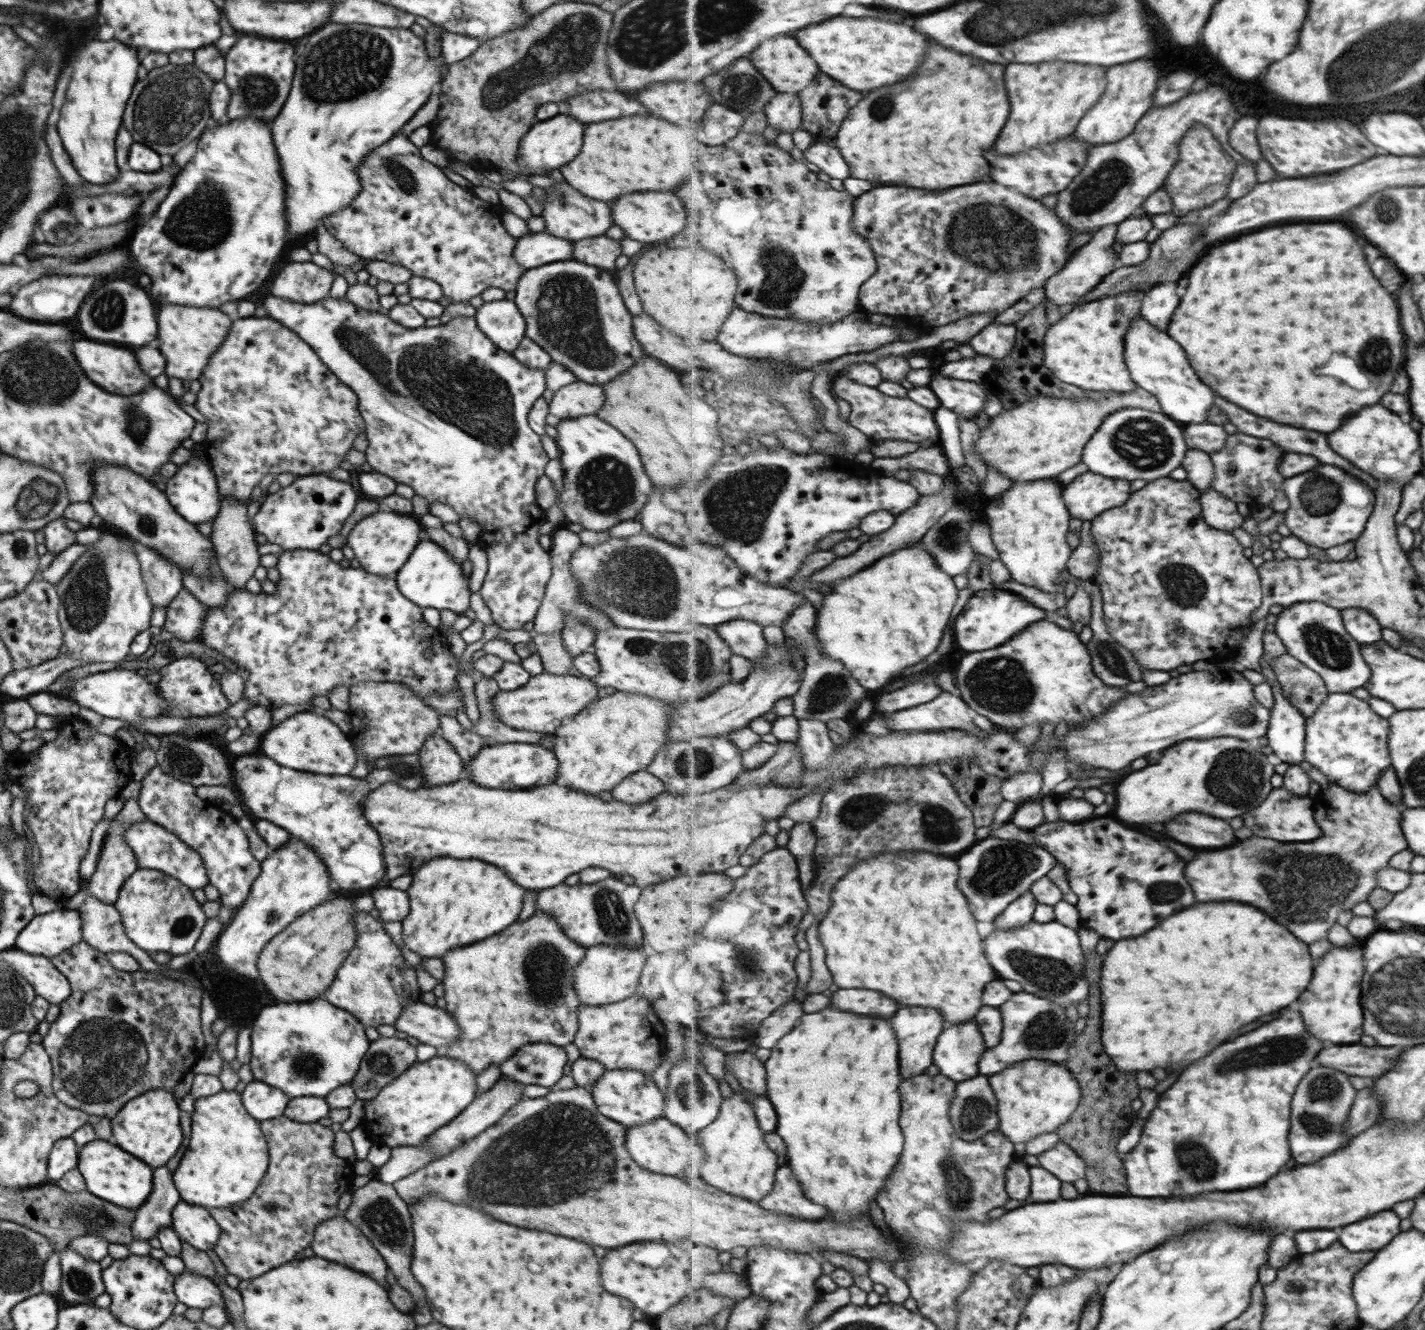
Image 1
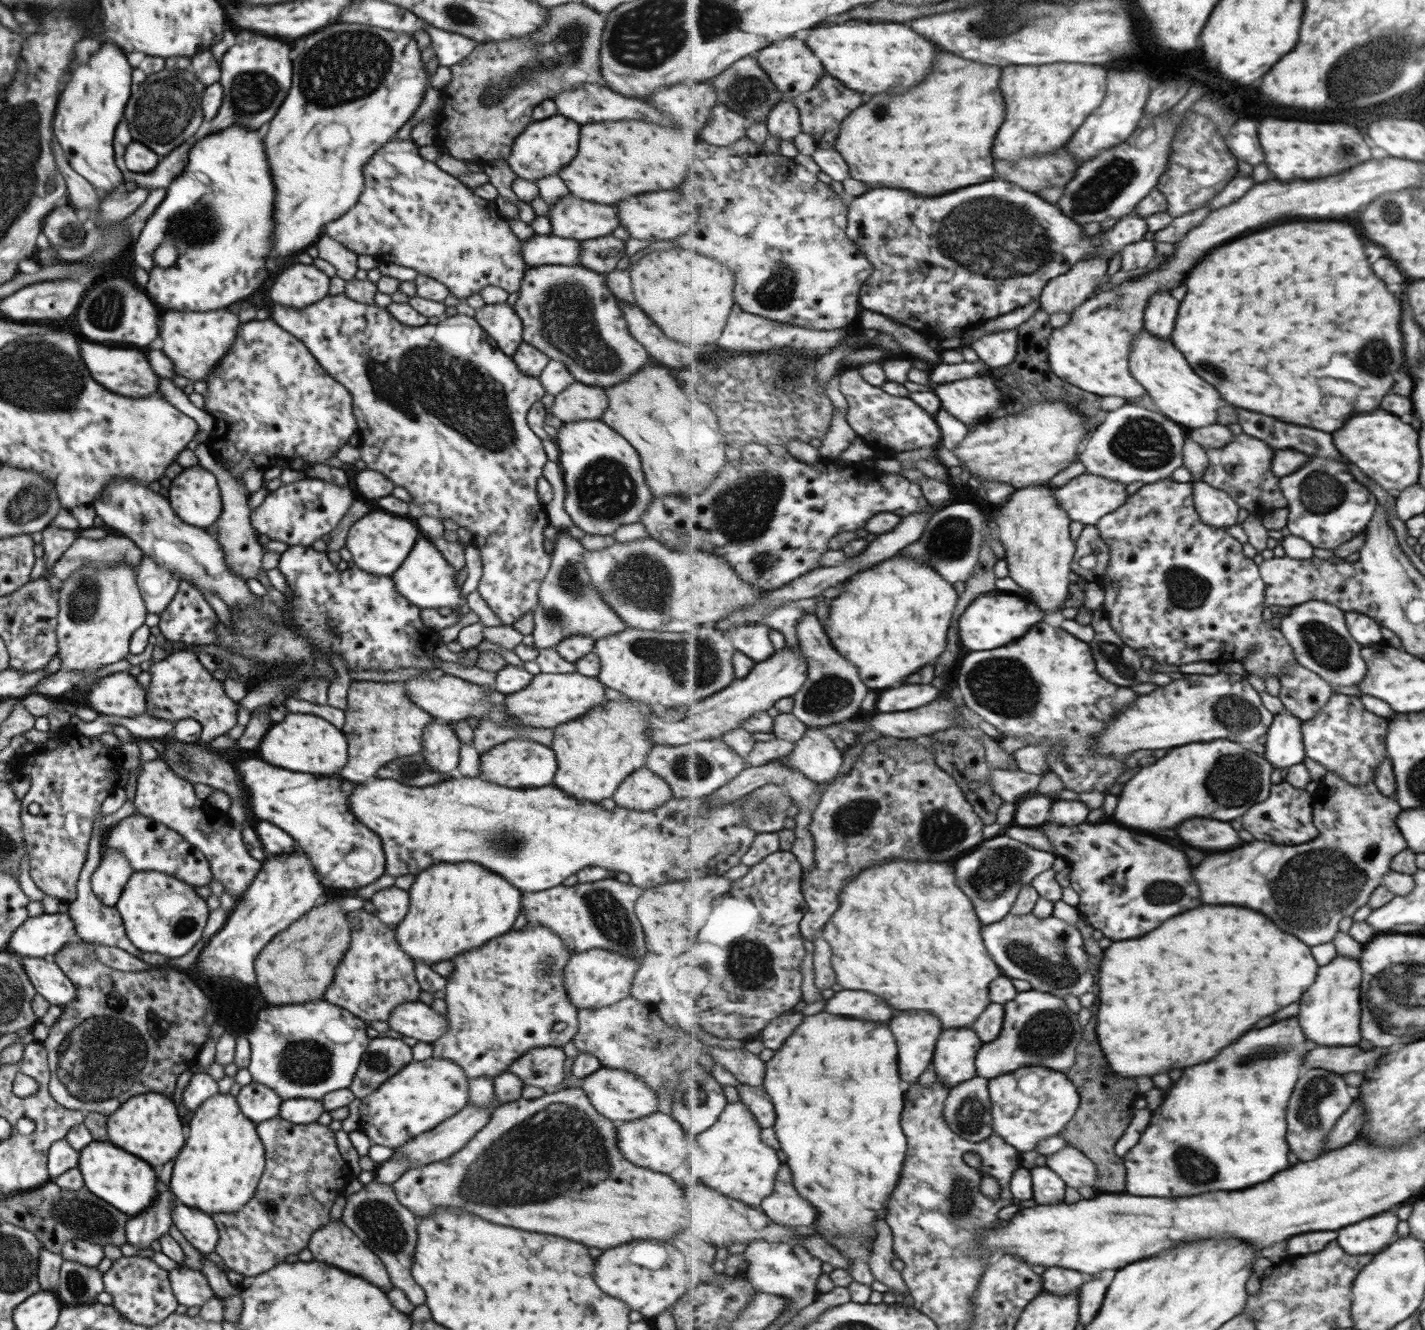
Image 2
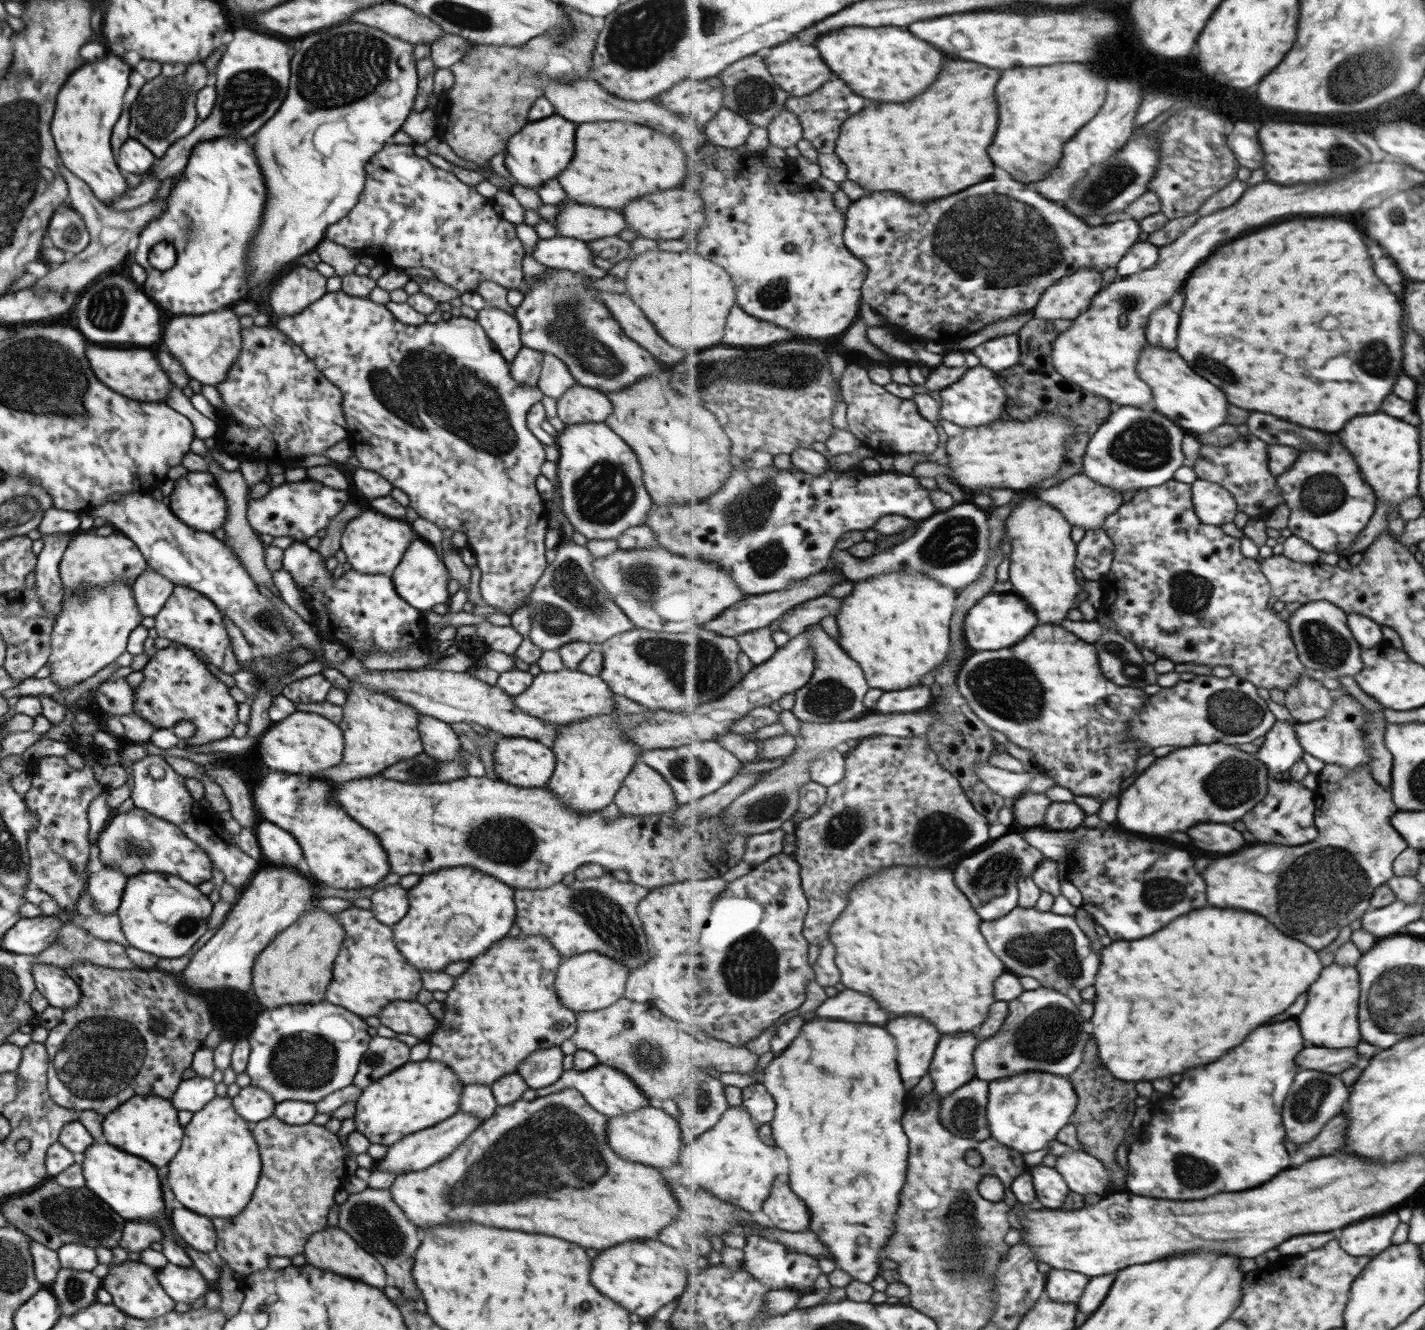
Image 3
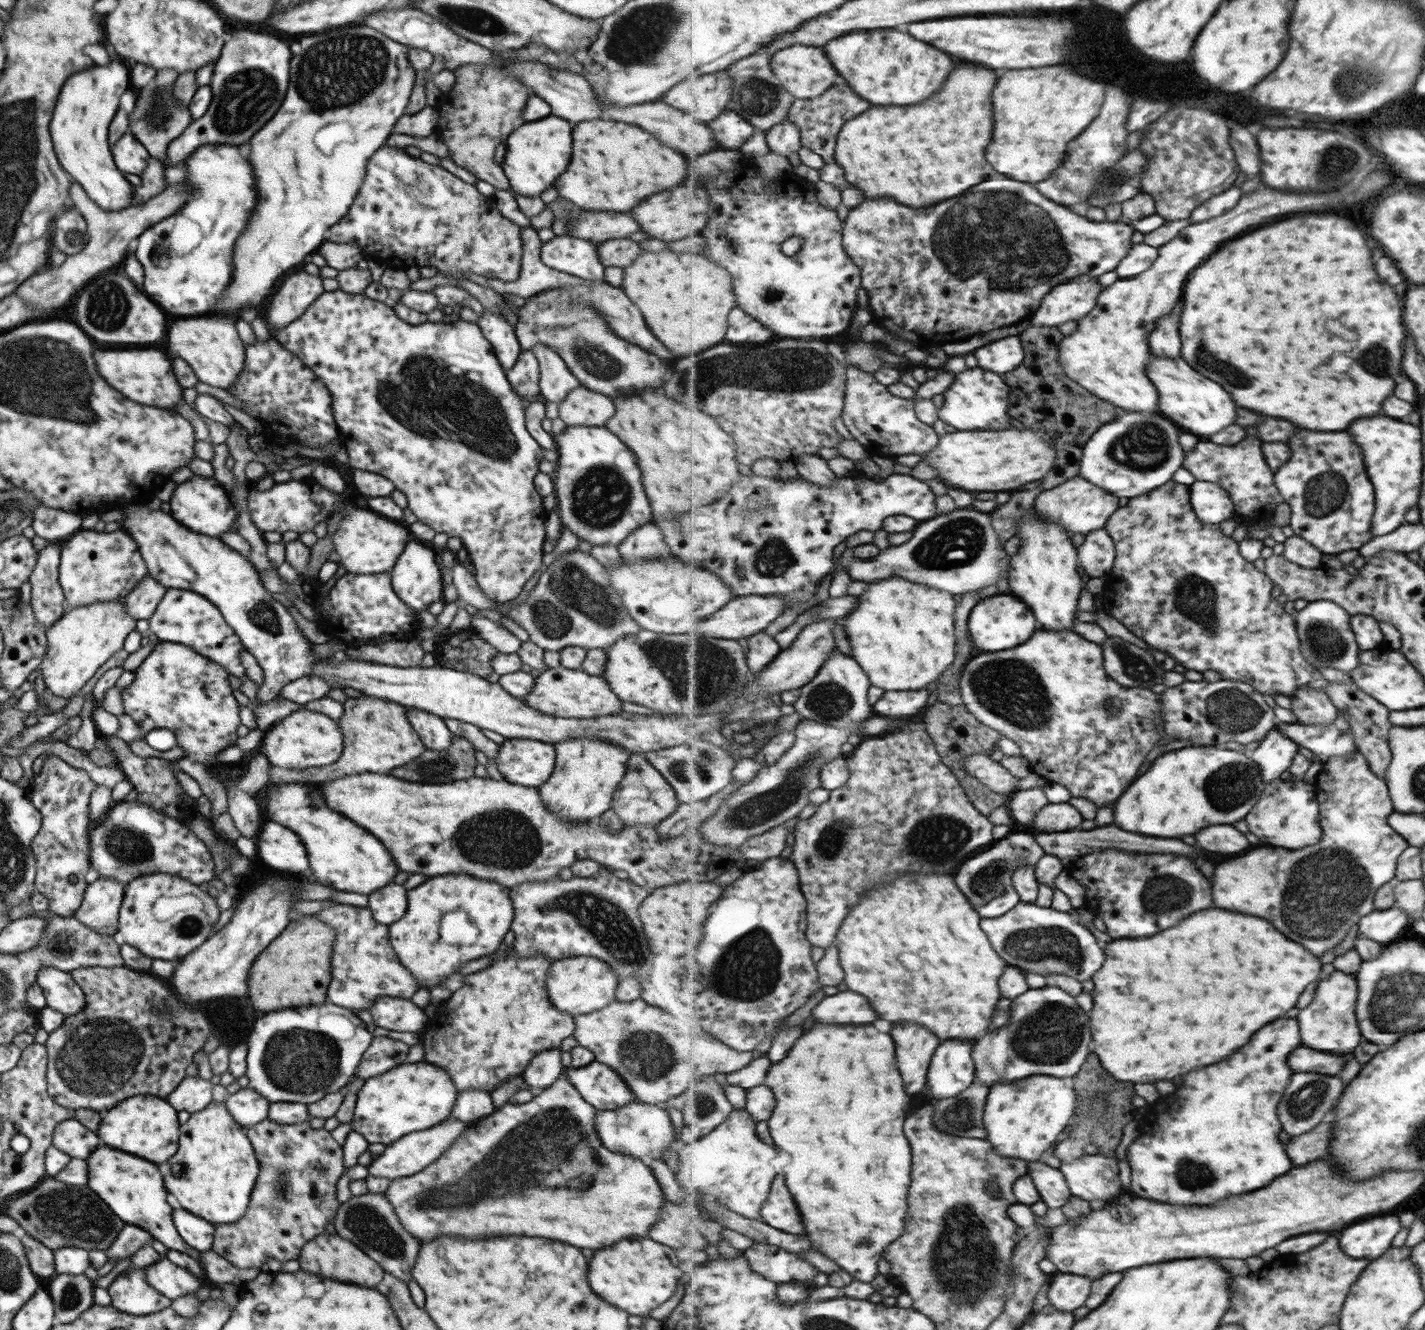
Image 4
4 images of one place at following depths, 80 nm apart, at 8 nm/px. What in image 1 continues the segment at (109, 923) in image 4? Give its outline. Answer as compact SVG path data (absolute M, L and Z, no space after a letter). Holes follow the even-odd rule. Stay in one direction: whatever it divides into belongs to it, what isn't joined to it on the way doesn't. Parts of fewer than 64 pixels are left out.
M126 800L121 810L112 818L110 827L106 830L105 837L100 848L95 871L88 879L85 888L78 890L75 894L62 901L62 906L67 909L77 909L87 897L93 897L103 902L103 904L112 905L117 898L119 888L123 881L136 871L136 858L133 851L124 843L122 834L134 823L146 820L146 816L140 811L136 800Z

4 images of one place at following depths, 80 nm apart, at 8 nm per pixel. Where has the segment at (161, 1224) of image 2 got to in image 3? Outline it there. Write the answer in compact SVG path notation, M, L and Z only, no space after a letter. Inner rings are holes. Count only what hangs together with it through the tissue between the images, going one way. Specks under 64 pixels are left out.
M125 1221L122 1226L118 1246L127 1252L145 1250L152 1242L163 1239L160 1228L155 1223L147 1221Z

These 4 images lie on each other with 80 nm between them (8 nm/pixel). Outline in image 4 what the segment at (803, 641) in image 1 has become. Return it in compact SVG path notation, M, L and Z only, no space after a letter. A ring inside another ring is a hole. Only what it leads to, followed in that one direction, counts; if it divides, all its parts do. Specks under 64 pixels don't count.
M833 652L827 664L823 664L819 675L809 685L800 689L801 696L794 704L796 712L802 719L815 721L820 725L849 729L852 735L848 737L848 742L858 746L869 738L867 735L860 734L860 726L876 715L873 705L869 704L867 698L871 686L869 676L855 662L855 658L843 652Z

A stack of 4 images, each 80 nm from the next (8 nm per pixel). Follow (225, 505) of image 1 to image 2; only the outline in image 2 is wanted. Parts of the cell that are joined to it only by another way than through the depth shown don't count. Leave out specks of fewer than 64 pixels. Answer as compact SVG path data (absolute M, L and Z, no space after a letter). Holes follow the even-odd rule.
M200 443L197 446L194 455L198 459L198 465L215 476L217 488L220 492L221 512L215 520L215 532L217 532L215 540L223 551L225 566L245 581L255 579L257 571L261 569L261 556L263 556L264 550L262 545L257 542L257 532L250 525L249 515L251 510L247 505L249 494L241 479L233 478L223 466L216 465L216 460L213 459L213 456L209 456L209 451L204 444Z

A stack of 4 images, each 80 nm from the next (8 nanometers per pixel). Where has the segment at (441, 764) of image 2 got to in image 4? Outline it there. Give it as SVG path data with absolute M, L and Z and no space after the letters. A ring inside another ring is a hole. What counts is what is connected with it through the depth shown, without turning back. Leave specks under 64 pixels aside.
M413 706L405 707L405 718L426 749L443 751L450 748L453 734L446 728L442 719L419 711Z

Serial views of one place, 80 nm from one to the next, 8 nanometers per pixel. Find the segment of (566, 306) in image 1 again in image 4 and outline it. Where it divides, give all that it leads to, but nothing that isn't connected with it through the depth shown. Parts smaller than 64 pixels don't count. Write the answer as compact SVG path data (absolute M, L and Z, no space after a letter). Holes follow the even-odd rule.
M553 288L528 297L525 304L519 307L518 319L514 325L514 333L520 348L530 350L536 344L552 348L581 387L610 398L611 396L623 396L625 392L661 386L661 376L665 372L665 366L661 364L661 360L657 360L653 354L647 354L639 346L633 346L633 344L617 338L613 331L609 330L607 323L599 316L597 310L593 310L591 306L585 306L585 304L577 304L575 301L571 304L570 300L574 299L575 296L570 298L568 292L563 288Z

